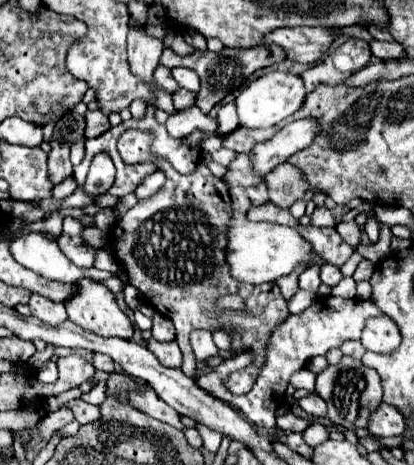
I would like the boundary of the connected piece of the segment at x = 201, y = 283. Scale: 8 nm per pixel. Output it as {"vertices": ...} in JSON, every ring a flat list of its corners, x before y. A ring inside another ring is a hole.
{"vertices":[[158,159,156,163,159,169,166,176,166,184,150,198,150,200,140,200,134,208,130,208,124,218,120,218,114,228,112,228,112,238,114,238,114,254,122,266,126,266,130,284,136,286,146,302,154,306,160,314,172,320,176,326,176,342,180,350,184,352,184,364,188,368,196,368,196,356,190,346,190,332,192,330,218,330,226,328,230,334,240,336,246,351,254,356,253,363,242,372,236,372,228,378,226,386,236,392,244,394,252,388,260,368,264,365,264,344,268,336,272,334,274,326,284,322,288,318,288,306,280,294,280,288,276,282,266,282,266,284,240,284,238,280,232,280,232,274,228,272,228,262,226,258,226,240,228,240,228,222,232,220,232,200,228,194,228,186,224,180,212,176,206,164,200,164,192,174,184,176,176,172,167,161],[226,294,238,294,244,300,244,310,220,310,216,306,216,300]]}

